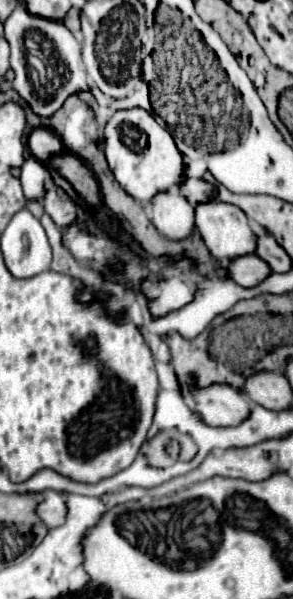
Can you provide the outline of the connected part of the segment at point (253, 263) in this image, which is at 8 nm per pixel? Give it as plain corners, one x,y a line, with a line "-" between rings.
255,255
235,257
227,265
227,277
233,279
235,283
239,283
241,287
255,287
269,273
271,273
269,265
265,261
261,261
259,257
255,257

